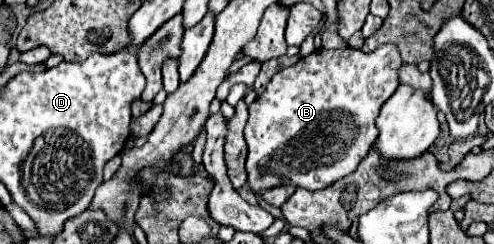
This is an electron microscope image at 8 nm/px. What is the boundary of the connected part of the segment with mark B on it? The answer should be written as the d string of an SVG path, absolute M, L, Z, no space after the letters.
M383 44L373 52L355 48L347 50L315 50L307 58L301 58L295 66L279 70L267 90L249 106L249 122L245 126L247 154L247 186L251 192L265 192L273 186L303 186L307 190L321 190L351 174L365 158L373 142L377 140L375 118L385 100L399 86L399 68L403 58L393 44Z

